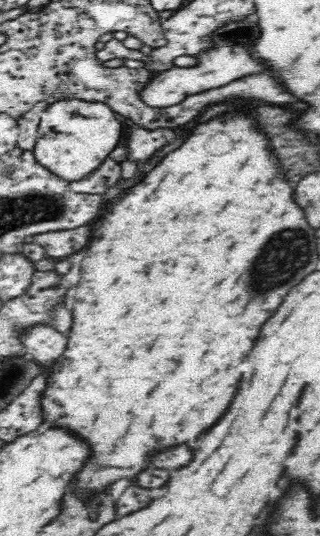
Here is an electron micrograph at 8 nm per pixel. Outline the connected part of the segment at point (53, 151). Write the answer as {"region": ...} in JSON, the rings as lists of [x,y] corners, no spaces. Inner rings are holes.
{"region":[[[76,99],[57,100],[46,108],[32,152],[39,165],[69,183],[90,177],[119,146],[123,137],[115,112],[104,103],[85,103]]]}

